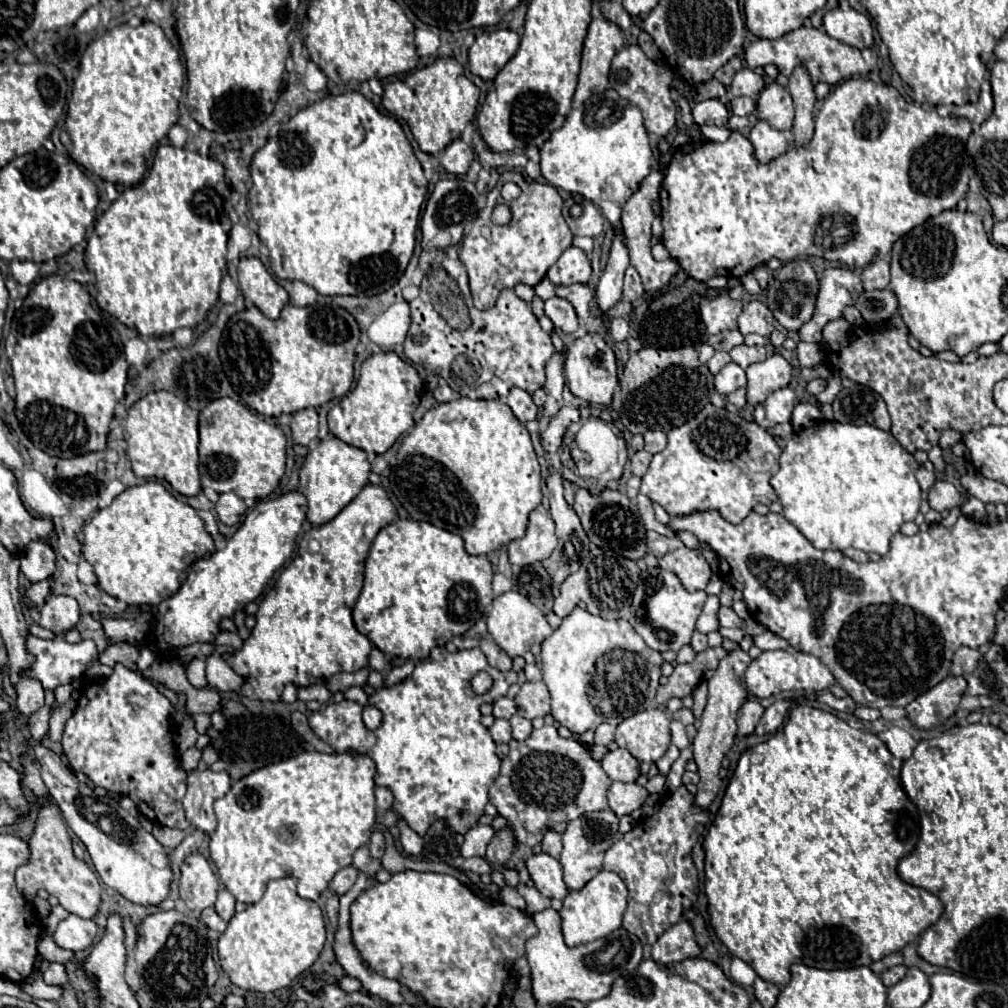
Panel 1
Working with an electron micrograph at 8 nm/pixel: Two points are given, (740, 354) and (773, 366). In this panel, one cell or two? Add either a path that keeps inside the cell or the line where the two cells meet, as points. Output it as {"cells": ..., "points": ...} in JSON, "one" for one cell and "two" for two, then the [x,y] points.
{"cells":"two","points":[[746,369],[751,364],[762,362],[763,360],[766,360],[768,357]]}

